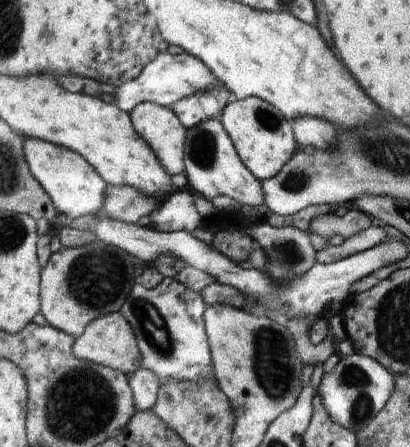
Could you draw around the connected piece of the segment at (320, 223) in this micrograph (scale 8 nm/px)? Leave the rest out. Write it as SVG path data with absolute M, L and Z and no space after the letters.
M359 209L349 210L344 216L334 213L318 214L310 222L310 233L315 233L326 240L332 236L342 236L344 239L372 227L371 217Z

